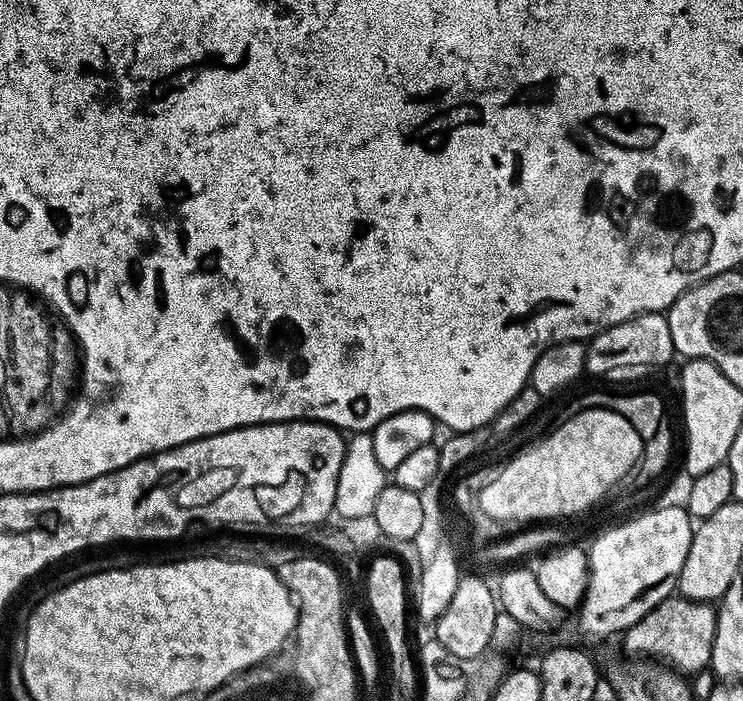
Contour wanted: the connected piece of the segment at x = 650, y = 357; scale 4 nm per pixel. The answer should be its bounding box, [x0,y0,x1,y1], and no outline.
[584,312,676,376]

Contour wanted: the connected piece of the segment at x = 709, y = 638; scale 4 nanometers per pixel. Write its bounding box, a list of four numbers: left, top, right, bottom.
[623,594,716,674]

